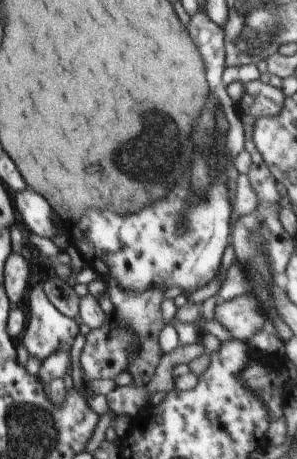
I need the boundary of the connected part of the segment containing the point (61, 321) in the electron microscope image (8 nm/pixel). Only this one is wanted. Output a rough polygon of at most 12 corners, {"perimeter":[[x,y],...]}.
{"perimeter":[[41,285],[29,294],[21,344],[44,362],[80,334]]}

